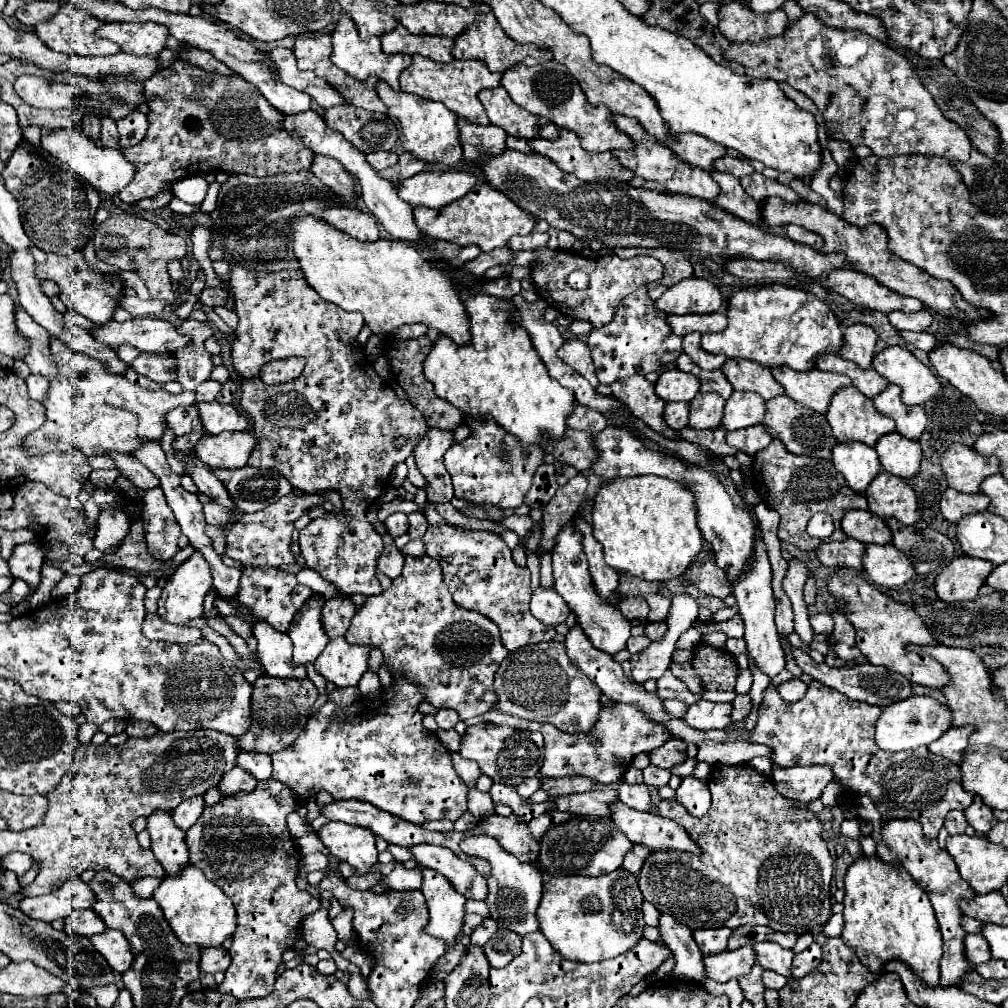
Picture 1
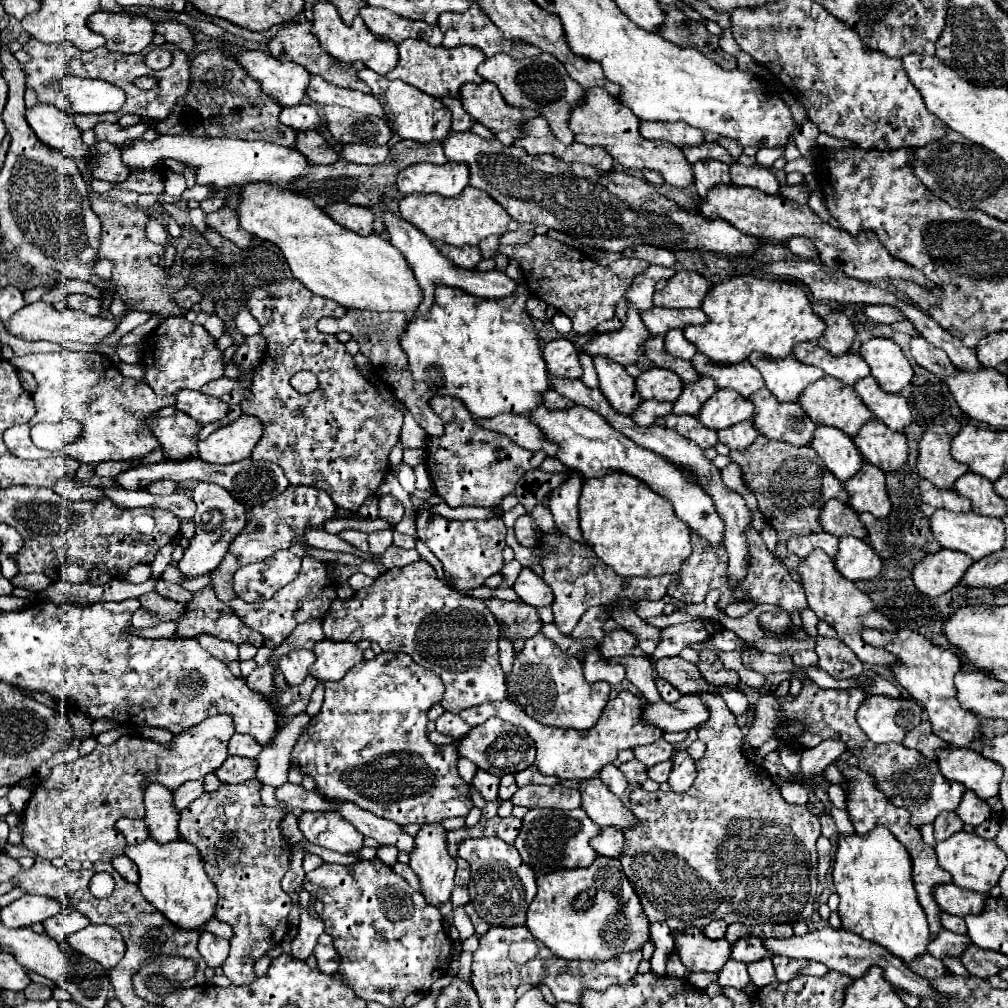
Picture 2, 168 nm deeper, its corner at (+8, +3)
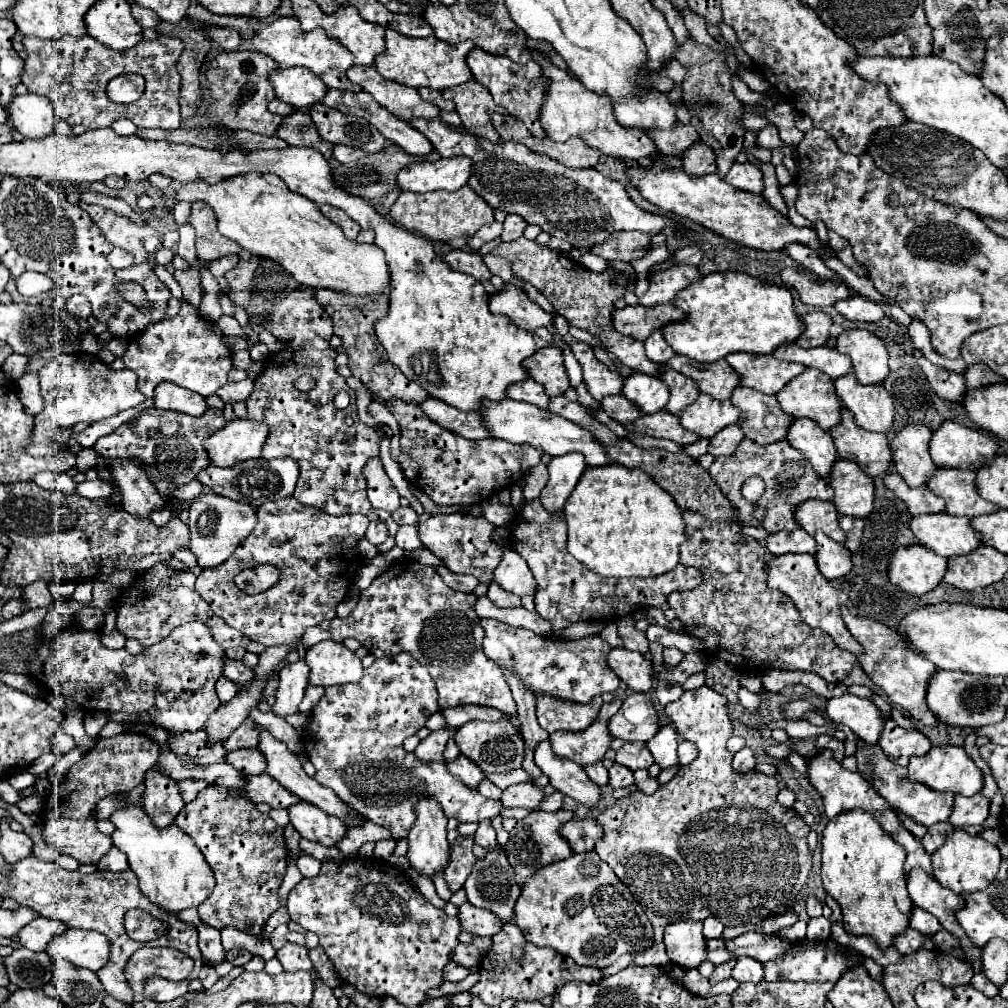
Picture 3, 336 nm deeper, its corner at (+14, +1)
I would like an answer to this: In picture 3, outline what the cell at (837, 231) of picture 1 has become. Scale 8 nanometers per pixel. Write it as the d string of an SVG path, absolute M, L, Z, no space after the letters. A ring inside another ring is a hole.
M632 168L628 172L636 190L652 204L666 212L674 212L682 218L690 218L696 224L730 238L738 244L758 248L758 250L782 250L790 242L810 246L812 250L824 250L824 242L818 238L814 228L798 228L784 214L772 208L762 194L750 194L734 190L718 174L708 174L706 178L690 178L682 170L642 170Z

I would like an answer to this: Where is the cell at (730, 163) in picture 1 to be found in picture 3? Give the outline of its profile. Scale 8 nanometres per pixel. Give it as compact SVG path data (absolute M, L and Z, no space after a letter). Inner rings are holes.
M678 124L678 130L652 130L650 136L666 156L682 156L690 146L700 142L698 132L684 124Z

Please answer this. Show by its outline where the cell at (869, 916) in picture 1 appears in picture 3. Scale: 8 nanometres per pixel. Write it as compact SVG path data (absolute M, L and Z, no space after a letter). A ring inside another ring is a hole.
M850 810L832 818L822 836L822 884L842 908L844 930L856 936L872 936L882 950L910 926L912 900L906 890L906 852L862 810Z

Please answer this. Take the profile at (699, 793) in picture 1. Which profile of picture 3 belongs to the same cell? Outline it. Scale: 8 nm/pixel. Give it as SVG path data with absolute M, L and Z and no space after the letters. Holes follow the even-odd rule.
M672 726L660 728L660 732L646 746L648 746L648 750L652 752L656 764L662 770L672 768L672 766L678 766L678 754L676 754L678 734L676 734L676 730Z

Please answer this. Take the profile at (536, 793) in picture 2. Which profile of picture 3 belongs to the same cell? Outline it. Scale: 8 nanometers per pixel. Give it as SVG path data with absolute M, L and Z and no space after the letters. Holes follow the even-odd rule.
M514 784L514 786L504 790L502 804L508 806L508 808L538 810L544 798L546 798L544 792L534 784Z

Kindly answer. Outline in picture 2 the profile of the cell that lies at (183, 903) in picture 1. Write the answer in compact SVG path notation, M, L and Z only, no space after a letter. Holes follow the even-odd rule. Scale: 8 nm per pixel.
M150 836L140 844L126 844L124 854L138 866L138 888L144 898L160 910L172 924L184 930L202 930L204 922L214 916L218 894L214 882L206 876L202 856L196 846L186 840L174 840L168 844L156 844Z

